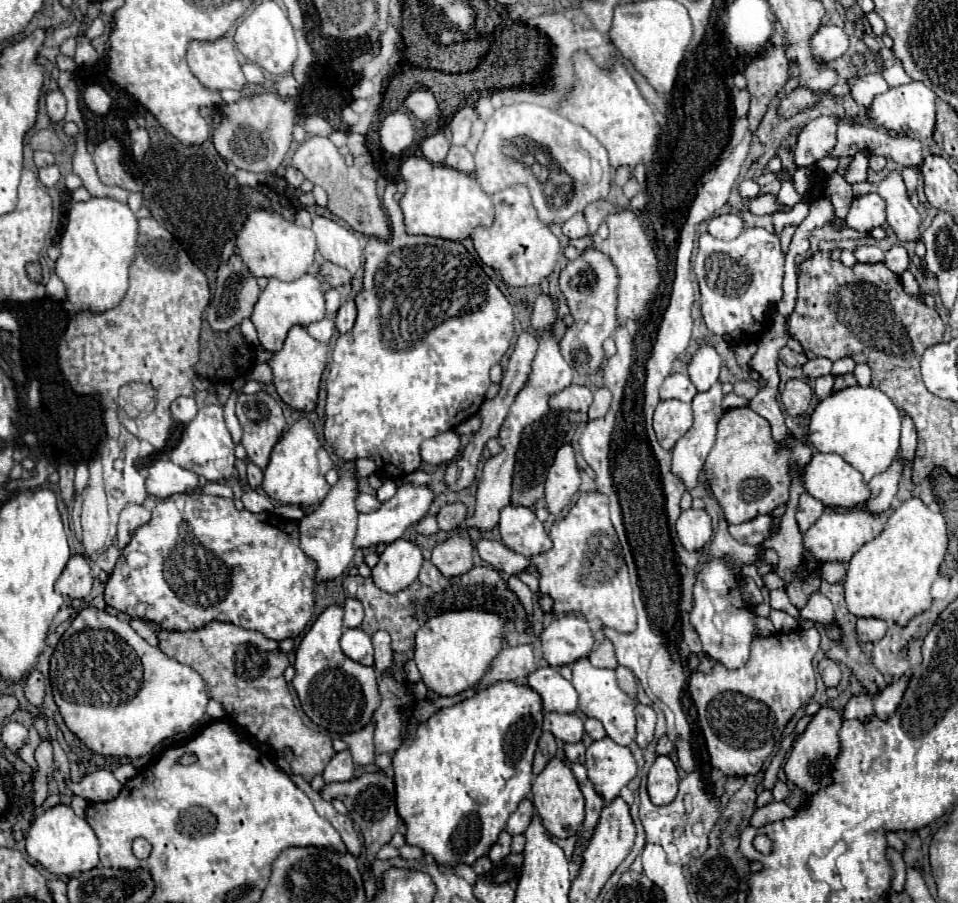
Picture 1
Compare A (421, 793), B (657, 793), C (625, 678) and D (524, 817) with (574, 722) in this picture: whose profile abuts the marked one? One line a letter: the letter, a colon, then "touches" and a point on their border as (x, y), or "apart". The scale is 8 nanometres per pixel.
A: touches (542, 721)
B: apart
C: apart
D: apart

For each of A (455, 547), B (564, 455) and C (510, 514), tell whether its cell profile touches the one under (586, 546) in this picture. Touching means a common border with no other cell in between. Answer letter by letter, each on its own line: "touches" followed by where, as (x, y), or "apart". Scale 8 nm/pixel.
A: apart
B: touches (574, 499)
C: touches (551, 541)

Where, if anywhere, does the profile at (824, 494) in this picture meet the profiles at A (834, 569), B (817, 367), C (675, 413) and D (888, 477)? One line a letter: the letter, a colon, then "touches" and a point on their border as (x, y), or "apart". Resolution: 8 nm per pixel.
A: apart
B: apart
C: apart
D: touches (869, 493)

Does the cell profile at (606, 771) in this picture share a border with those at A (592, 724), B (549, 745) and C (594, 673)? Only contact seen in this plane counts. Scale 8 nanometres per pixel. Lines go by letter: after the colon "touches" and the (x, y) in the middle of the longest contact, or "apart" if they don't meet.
A: touches (598, 739)
B: apart
C: touches (617, 742)

